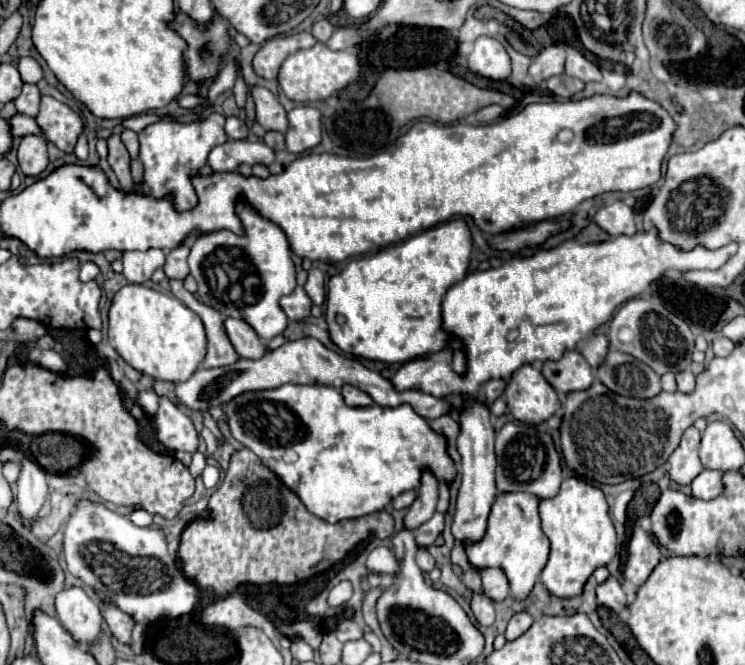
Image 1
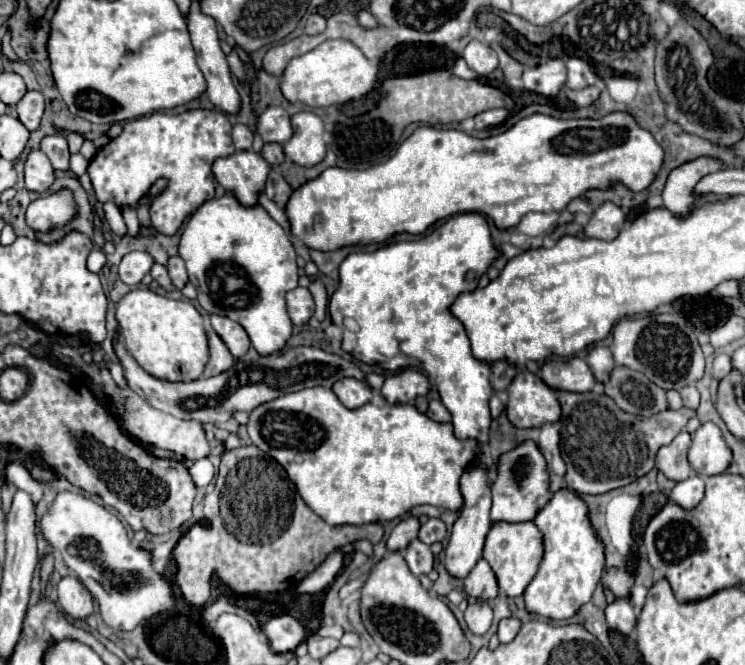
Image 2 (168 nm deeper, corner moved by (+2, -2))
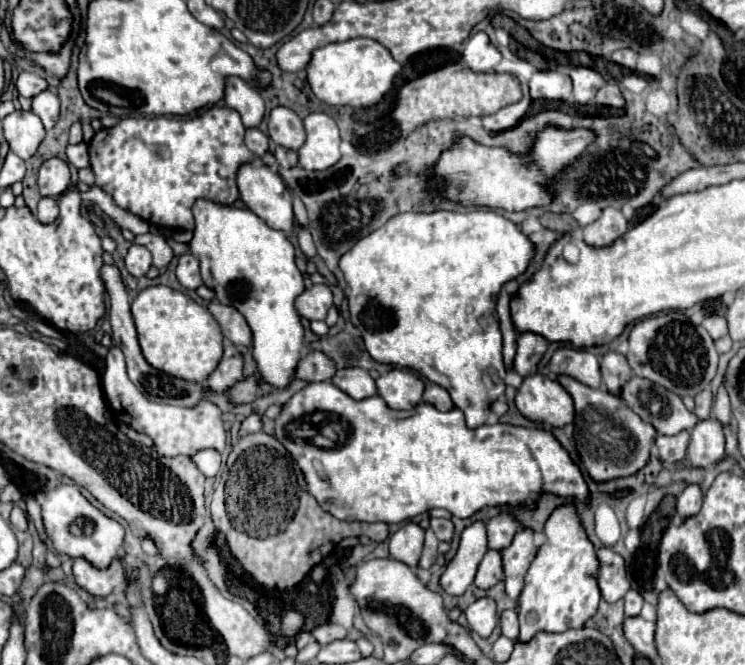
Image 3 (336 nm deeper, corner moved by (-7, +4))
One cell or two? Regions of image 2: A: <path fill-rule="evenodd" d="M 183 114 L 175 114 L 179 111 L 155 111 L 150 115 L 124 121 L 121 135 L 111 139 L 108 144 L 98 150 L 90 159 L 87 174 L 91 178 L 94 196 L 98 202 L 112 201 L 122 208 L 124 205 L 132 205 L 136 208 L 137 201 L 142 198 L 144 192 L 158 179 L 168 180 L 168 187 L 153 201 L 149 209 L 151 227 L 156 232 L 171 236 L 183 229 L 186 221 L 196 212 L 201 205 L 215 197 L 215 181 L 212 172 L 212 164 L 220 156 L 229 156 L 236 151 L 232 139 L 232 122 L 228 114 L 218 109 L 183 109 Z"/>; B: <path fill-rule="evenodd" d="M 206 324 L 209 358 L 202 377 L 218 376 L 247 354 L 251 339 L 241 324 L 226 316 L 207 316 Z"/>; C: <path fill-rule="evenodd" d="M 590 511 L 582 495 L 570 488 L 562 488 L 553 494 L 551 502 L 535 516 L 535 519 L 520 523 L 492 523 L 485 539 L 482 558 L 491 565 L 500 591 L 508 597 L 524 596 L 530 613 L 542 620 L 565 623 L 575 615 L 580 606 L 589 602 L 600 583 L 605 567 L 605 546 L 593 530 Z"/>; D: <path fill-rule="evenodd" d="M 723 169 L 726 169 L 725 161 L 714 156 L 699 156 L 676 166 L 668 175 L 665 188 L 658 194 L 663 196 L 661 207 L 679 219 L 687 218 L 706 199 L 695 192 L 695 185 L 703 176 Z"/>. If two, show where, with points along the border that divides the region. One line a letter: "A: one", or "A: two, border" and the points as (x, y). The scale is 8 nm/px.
A: one
B: two, border (207, 326), (220, 337), (228, 350), (236, 358)
C: two, border (532, 520), (542, 535), (543, 553), (537, 571), (521, 594)
D: one

